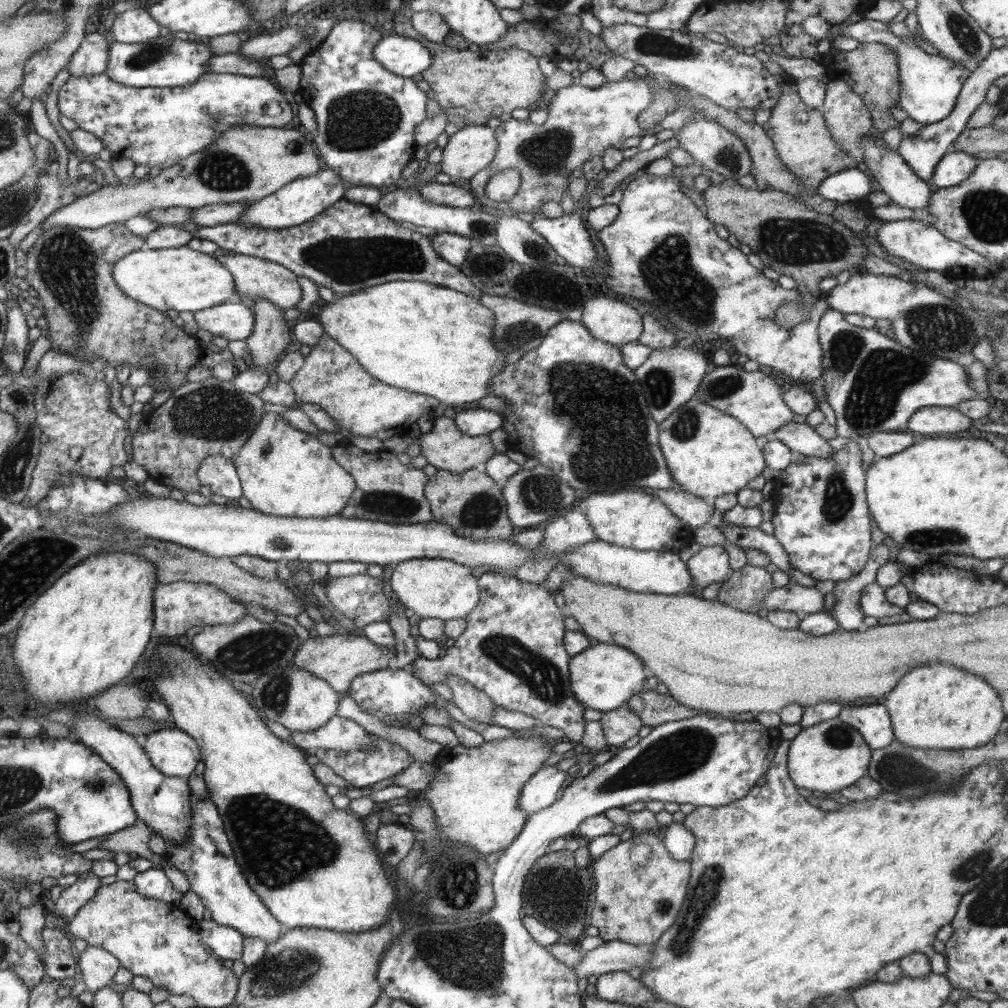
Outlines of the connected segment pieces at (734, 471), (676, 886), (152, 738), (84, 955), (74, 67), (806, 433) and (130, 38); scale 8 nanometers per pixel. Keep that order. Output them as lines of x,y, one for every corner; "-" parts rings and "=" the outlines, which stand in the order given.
696,398
686,401
659,424
659,447
675,484
682,491
710,502
724,494
742,490
749,480
760,476
767,467
761,441
757,440
737,418
724,414
=
638,832
630,840
620,842
600,858
590,861
588,867
594,880
590,924
599,929
603,941
620,940
634,945
654,944
676,922
677,916
682,914
681,906
688,890
691,864
689,860
674,860
671,857
661,840
661,833
=
165,729
138,736
150,762
162,774
174,778
190,778
201,760
197,740
179,729
=
88,946
78,955
78,966
82,972
82,981
86,990
93,994
113,981
113,976
120,968
120,961
102,948
=
94,27
84,36
78,50
72,55
67,64
68,72
76,78
102,74
107,67
108,53
109,44
104,31
99,27
=
790,421
774,432
772,438
783,442
795,455
828,458
835,452
827,439
818,434
807,422
801,424
=
146,9
127,10
116,14
115,17
110,29
116,42
138,44
160,37
162,27
150,17
150,12

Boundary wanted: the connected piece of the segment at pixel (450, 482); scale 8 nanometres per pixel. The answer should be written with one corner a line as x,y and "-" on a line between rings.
481,467
466,470
461,474
438,470
425,485
425,499
429,500
436,521
451,526
464,538
504,540
515,534
514,525
509,519
504,491

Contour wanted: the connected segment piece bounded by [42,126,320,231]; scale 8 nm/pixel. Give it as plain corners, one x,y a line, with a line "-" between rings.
233,126
206,149
191,154
170,168
162,169
156,177
123,181
116,187
101,187
59,208
48,219
44,219
42,229
46,231
52,227
66,226
99,230
114,223
123,224
130,218
146,214
147,210
253,203
276,193
289,182
319,173
320,158
316,156
316,145
308,142
304,132
285,127

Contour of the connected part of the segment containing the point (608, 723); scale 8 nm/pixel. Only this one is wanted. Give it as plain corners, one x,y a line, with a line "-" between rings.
627,704
616,710
602,712
599,722
610,749
622,746
638,735
643,726
638,714
634,714

